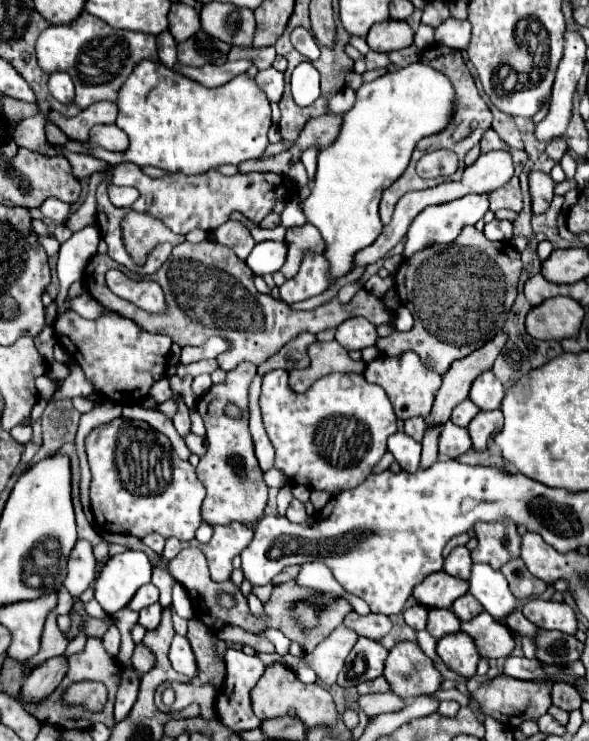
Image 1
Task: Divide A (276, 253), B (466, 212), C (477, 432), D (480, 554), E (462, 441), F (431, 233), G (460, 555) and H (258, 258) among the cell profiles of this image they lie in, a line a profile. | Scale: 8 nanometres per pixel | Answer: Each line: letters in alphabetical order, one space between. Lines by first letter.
A H
B F
C
D
E
G

